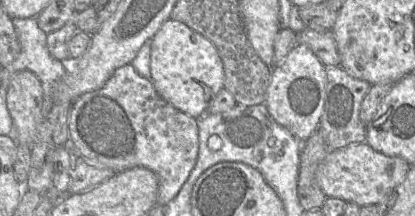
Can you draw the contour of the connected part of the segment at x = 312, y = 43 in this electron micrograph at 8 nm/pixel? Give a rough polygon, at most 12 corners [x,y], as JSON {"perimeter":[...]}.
{"perimeter":[[311,28],[296,33],[327,66],[340,66],[332,30]]}

